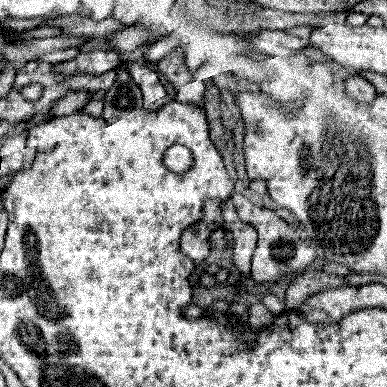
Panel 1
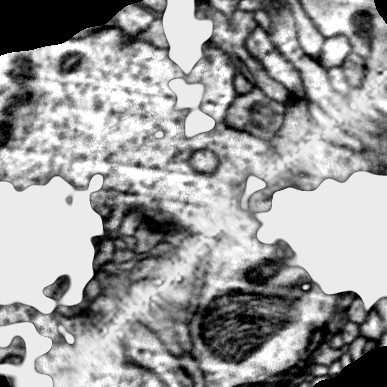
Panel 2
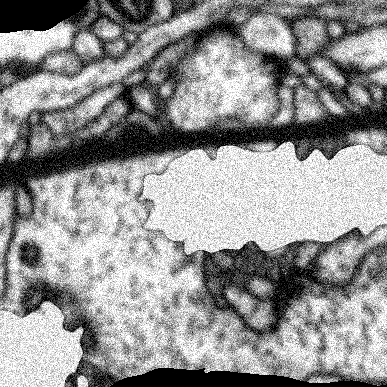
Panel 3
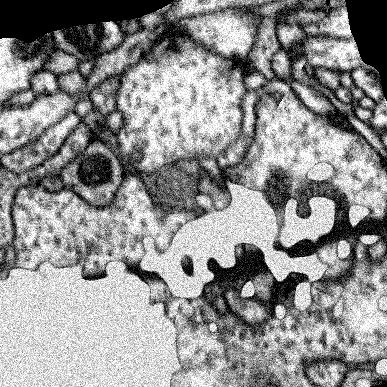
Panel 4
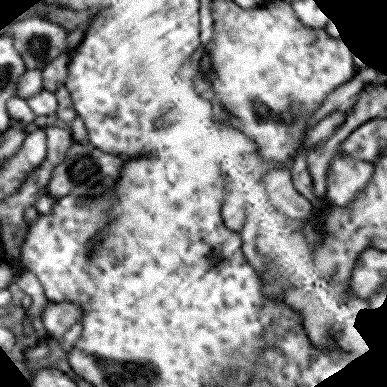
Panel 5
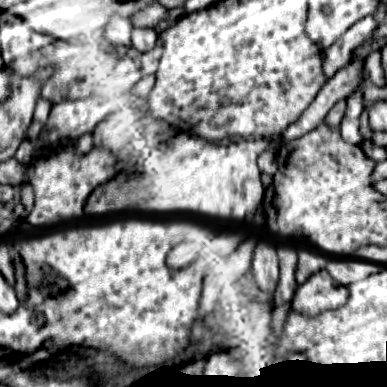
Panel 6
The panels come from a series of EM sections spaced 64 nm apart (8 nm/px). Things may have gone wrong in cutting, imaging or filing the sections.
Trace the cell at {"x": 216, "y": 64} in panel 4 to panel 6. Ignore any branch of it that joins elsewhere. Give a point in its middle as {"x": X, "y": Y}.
{"x": 239, "y": 70}

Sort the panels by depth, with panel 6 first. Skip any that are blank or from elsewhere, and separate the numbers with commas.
6, 5, 4, 3, 2, 1

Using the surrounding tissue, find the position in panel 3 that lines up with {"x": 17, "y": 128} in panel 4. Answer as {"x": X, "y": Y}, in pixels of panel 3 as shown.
{"x": 61, "y": 89}

